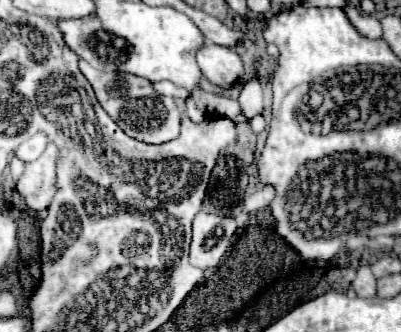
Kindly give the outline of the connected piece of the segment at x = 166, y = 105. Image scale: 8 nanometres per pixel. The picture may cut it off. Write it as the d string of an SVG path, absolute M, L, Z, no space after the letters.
M80 60L80 70L92 84L96 98L100 106L108 112L108 116L132 138L142 142L168 142L172 138L178 138L180 132L180 108L174 98L160 96L152 90L150 82L146 78L126 74L126 72L100 72L94 70L88 62Z

